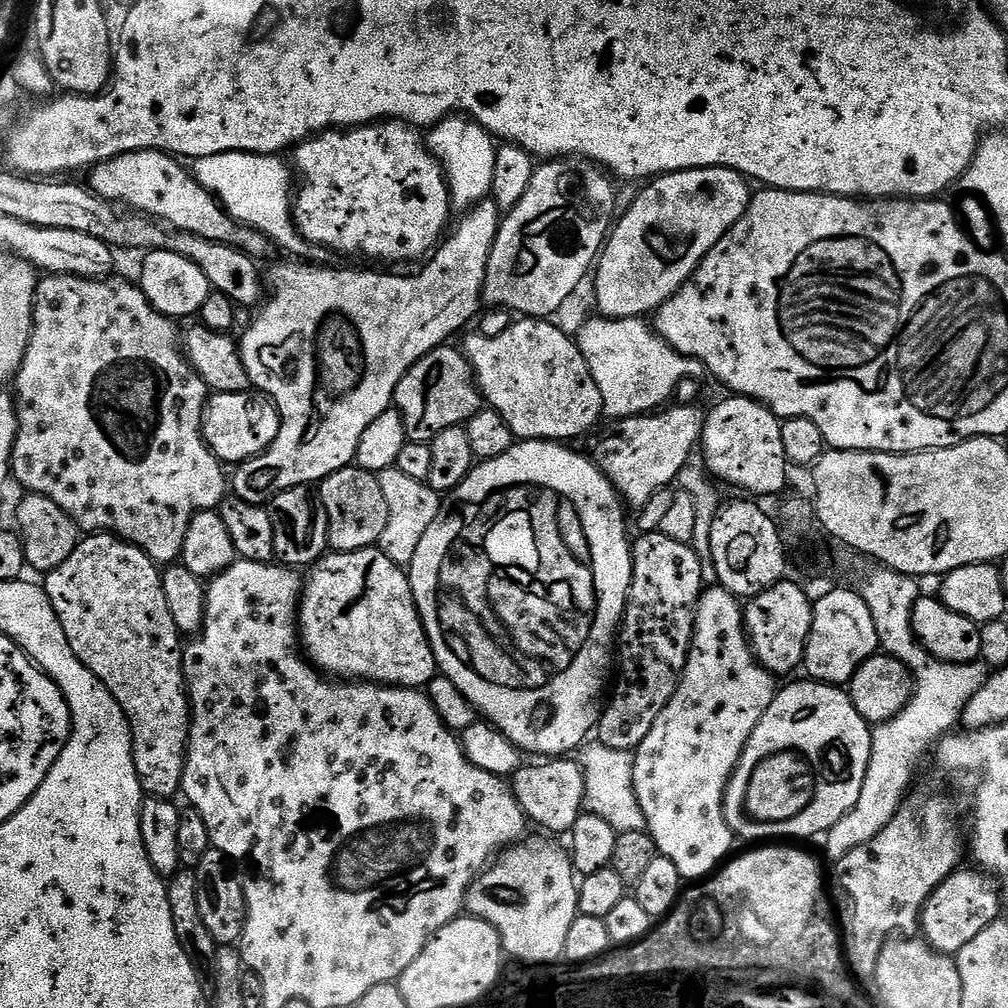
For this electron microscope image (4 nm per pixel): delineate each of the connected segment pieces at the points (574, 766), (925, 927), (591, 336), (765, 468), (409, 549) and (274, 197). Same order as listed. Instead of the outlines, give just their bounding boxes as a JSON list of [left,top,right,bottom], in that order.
[[510,758,586,834],[920,870,1001,954],[576,316,707,419],[702,394,790,496],[377,466,442,566],[190,152,330,262]]

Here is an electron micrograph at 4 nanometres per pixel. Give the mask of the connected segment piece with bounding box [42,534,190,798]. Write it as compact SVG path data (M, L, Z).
M88 534L81 539L79 546L62 562L60 568L55 568L53 572L47 573L43 577L42 587L44 593L50 598L50 606L54 606L54 614L58 614L58 622L62 622L62 630L66 630L66 638L70 642L70 650L78 654L78 658L88 669L96 675L114 694L118 706L128 719L128 725L132 728L132 757L136 773L140 779L141 789L152 798L172 798L181 791L184 782L184 759L188 756L188 725L190 723L190 697L186 691L184 682L184 648L180 640L182 634L174 626L174 617L170 614L170 606L166 606L166 594L162 594L162 582L160 577L161 569L142 551L138 546L129 544L120 539L119 536L111 534Z

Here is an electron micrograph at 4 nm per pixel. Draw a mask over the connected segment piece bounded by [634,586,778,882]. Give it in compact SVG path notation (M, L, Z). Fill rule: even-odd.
M705 587L700 593L700 605L696 607L692 649L688 651L678 690L674 690L674 698L666 702L666 710L658 714L658 722L650 726L650 734L634 749L634 790L648 823L646 830L654 838L657 853L670 858L685 881L703 881L729 859L734 834L726 822L724 795L750 742L750 734L754 734L758 722L762 722L766 710L770 710L777 691L777 677L762 667L748 643L741 601L725 588Z

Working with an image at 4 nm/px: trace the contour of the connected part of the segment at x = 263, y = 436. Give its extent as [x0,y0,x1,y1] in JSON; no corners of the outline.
[204,391,280,466]

